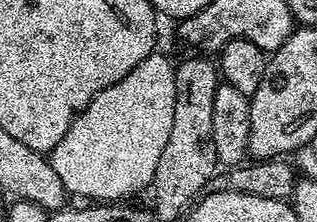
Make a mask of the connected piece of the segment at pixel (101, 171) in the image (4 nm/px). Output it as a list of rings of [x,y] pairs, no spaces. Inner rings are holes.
[[[154,51],[142,59],[142,63],[138,63],[130,75],[103,89],[82,112],[76,114],[70,131],[66,131],[62,143],[58,143],[50,154],[54,171],[58,171],[58,179],[62,179],[65,190],[69,194],[90,196],[96,203],[116,203],[131,198],[128,196],[139,189],[147,190],[154,179],[162,147],[166,147],[170,139],[175,98],[176,70],[173,62],[168,62],[160,51]]]

